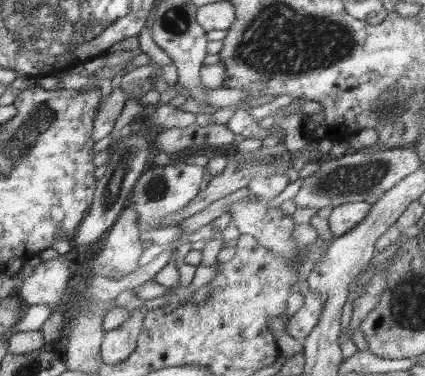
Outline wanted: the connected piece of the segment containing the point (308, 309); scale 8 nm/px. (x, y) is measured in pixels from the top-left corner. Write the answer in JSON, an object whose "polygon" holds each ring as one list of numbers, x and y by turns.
{"polygon":[[309,290,304,296,304,305,286,321,286,333,300,341,306,339,318,324,322,305,324,298,318,291]]}

